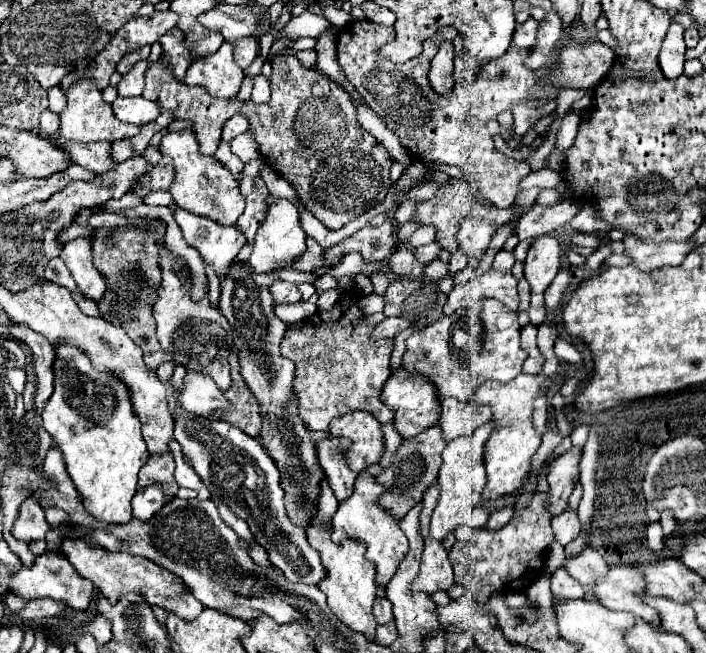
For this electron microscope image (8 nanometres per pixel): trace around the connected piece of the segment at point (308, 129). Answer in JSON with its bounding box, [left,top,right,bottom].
[241,54,391,230]

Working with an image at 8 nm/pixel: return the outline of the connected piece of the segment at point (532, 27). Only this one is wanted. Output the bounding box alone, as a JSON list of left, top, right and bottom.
[513,18,539,48]

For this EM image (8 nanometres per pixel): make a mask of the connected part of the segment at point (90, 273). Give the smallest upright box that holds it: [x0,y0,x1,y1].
[61,236,105,300]

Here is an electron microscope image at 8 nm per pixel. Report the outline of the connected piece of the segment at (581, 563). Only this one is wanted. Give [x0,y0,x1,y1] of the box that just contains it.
[563,548,607,598]

